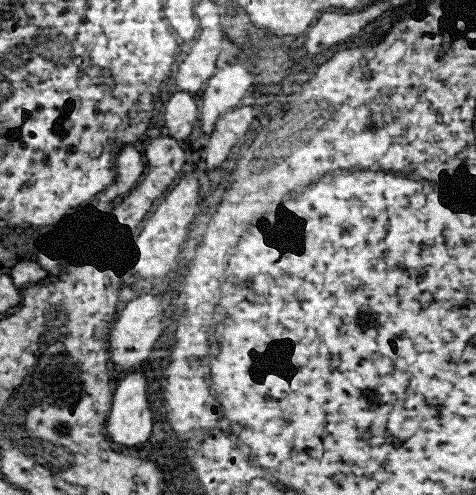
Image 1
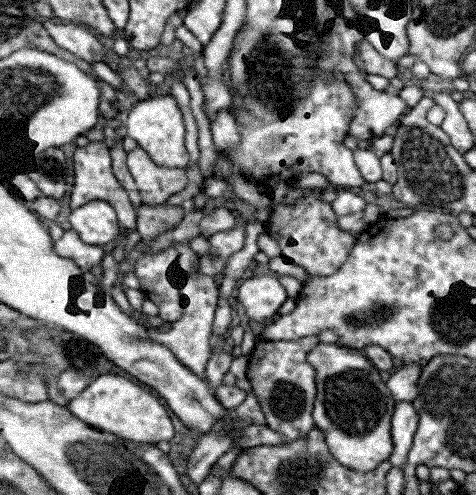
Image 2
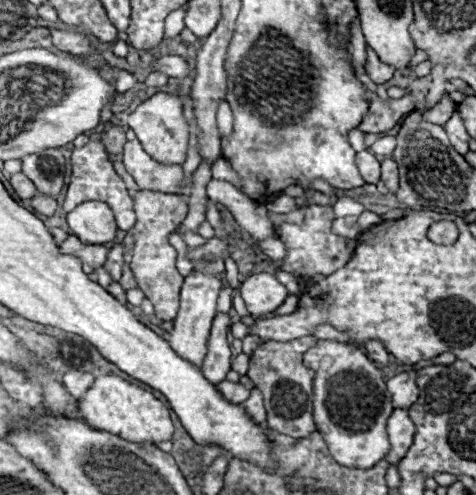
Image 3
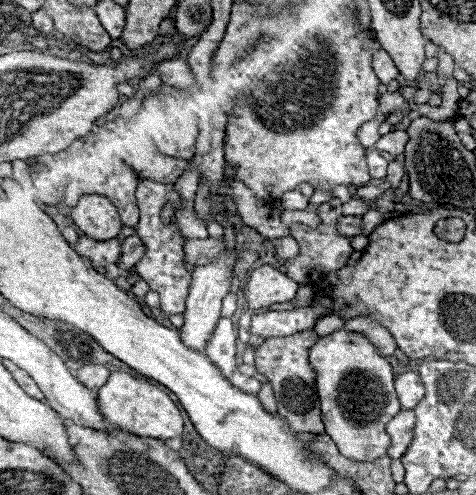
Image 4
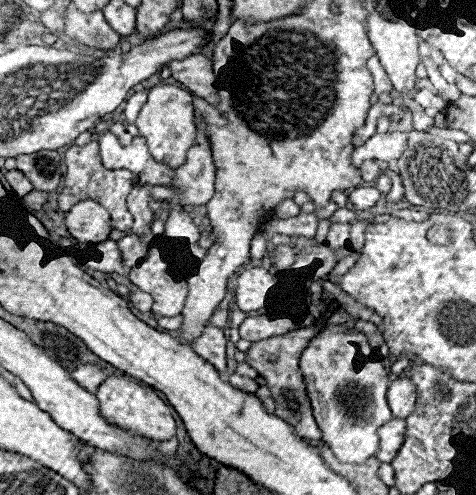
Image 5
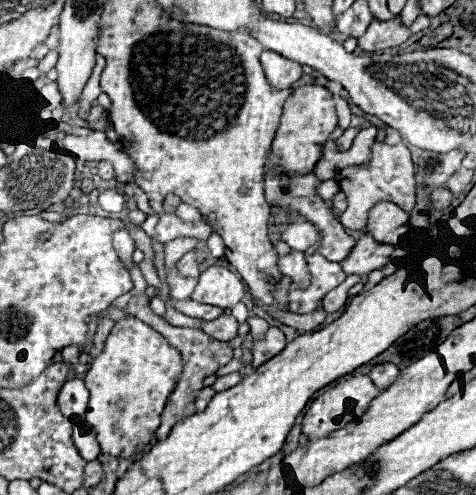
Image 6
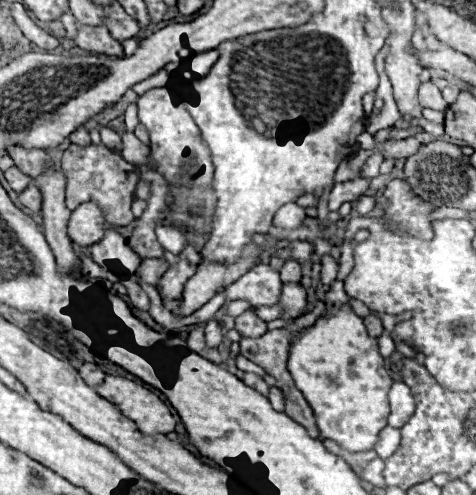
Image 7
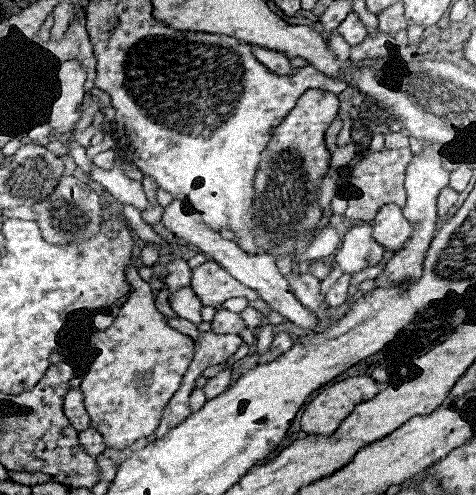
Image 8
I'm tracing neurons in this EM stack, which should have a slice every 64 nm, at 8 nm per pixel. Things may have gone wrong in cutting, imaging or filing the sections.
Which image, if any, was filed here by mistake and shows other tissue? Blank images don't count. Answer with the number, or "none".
1

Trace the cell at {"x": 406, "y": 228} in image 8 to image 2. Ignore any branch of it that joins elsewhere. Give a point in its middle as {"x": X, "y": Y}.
{"x": 95, "y": 222}

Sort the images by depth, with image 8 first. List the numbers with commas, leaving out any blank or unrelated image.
8, 7, 6, 5, 4, 3, 2

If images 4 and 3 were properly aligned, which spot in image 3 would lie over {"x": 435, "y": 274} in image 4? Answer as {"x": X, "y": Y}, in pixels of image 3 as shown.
{"x": 428, "y": 278}

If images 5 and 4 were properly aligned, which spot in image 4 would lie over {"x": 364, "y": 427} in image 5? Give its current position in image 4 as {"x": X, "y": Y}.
{"x": 371, "y": 423}

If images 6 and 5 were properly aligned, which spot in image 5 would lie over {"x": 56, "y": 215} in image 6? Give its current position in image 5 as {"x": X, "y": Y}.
{"x": 419, "y": 215}

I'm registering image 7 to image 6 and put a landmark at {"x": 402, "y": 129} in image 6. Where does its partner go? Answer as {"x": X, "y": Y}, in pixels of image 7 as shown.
{"x": 73, "y": 129}

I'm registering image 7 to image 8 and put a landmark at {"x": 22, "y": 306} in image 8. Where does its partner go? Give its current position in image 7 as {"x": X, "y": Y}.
{"x": 453, "y": 306}

